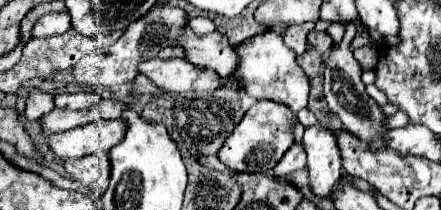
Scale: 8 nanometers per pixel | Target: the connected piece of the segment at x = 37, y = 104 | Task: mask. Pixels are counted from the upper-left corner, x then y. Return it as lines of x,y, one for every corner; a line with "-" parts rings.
38,88
30,90
28,100
26,100
26,118
32,122
38,122
46,112
50,112
54,108
54,96
40,92

